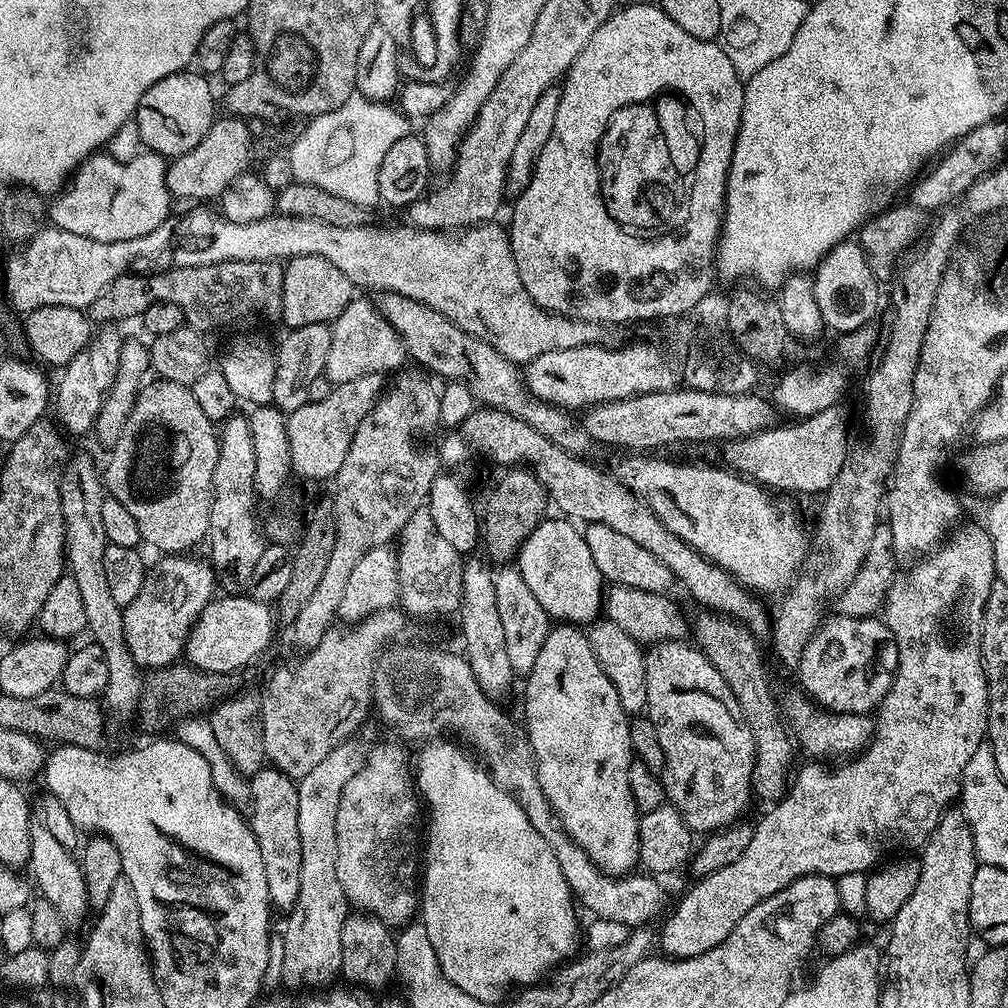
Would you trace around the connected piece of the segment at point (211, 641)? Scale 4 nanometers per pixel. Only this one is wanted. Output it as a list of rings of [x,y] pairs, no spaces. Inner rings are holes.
[[[224,594],[214,598],[202,610],[202,614],[196,619],[192,632],[188,635],[188,641],[184,647],[184,656],[191,667],[201,672],[240,672],[251,662],[255,656],[260,656],[268,648],[272,640],[272,631],[276,624],[272,621],[273,609],[269,605],[252,599],[247,594]]]

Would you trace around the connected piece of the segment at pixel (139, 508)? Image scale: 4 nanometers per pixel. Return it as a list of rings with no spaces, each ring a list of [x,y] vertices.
[[[157,379],[156,384],[141,387],[137,398],[136,405],[130,410],[130,418],[126,422],[126,426],[122,430],[122,434],[116,443],[111,445],[110,452],[112,457],[108,460],[108,469],[105,467],[102,472],[102,479],[107,495],[111,499],[122,502],[122,506],[126,506],[126,510],[130,510],[130,515],[134,517],[134,522],[138,522],[138,530],[140,531],[141,541],[145,545],[149,544],[152,548],[157,548],[160,554],[184,554],[192,548],[196,543],[203,541],[208,534],[210,526],[210,506],[212,505],[212,483],[214,482],[214,466],[218,466],[218,454],[220,453],[220,437],[218,435],[217,425],[210,419],[206,418],[206,414],[202,414],[202,410],[198,407],[197,400],[194,399],[191,387],[175,384],[169,380]]]

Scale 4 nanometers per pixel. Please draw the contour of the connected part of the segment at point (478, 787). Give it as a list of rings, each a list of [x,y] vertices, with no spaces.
[[[433,738],[414,756],[414,788],[426,809],[418,920],[426,928],[446,978],[471,997],[496,1006],[507,994],[508,984],[533,983],[528,972],[534,971],[536,964],[559,965],[577,955],[578,905],[570,886],[566,886],[566,878],[562,878],[554,850],[530,826],[526,810],[494,782],[492,773],[463,743],[455,744],[452,740],[455,739]]]

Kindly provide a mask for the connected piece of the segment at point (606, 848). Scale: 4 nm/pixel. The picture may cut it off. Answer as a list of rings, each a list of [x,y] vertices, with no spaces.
[[[567,622],[557,623],[549,627],[546,634],[546,642],[542,642],[542,650],[538,658],[534,661],[534,666],[526,674],[528,680],[524,684],[524,720],[523,727],[526,729],[530,738],[530,746],[534,746],[534,758],[538,766],[538,783],[542,786],[542,794],[546,794],[546,802],[558,814],[566,834],[590,854],[590,858],[603,872],[608,872],[614,877],[629,875],[637,867],[640,859],[638,850],[638,826],[640,825],[641,813],[636,810],[634,796],[630,794],[630,766],[634,759],[632,743],[630,742],[630,716],[624,713],[624,704],[620,701],[620,692],[616,689],[616,684],[609,673],[602,670],[598,658],[592,649],[592,643],[588,640],[587,631],[583,627]]]

